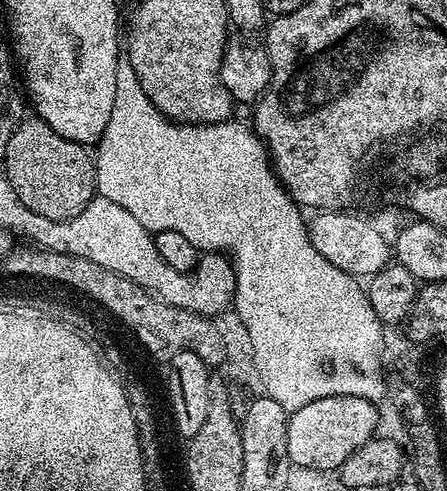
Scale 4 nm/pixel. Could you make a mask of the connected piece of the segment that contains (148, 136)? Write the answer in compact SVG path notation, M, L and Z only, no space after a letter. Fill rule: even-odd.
M124 56L118 60L118 72L114 72L114 88L116 95L112 115L106 124L106 132L102 132L100 141L94 150L96 193L105 197L106 200L112 200L121 205L127 212L130 212L131 216L134 216L135 220L138 220L138 223L151 232L173 230L179 232L181 236L186 236L186 240L190 240L190 244L194 244L197 251L221 251L230 255L237 278L234 314L248 329L250 342L255 343L259 370L263 373L263 379L259 385L264 388L296 386L297 392L305 394L303 397L308 400L326 396L362 396L371 402L383 399L385 397L384 372L378 366L378 344L383 340L382 323L370 304L365 287L351 274L342 272L342 268L334 268L334 264L330 264L330 260L326 260L322 252L312 247L312 241L308 235L308 222L300 215L303 214L301 207L297 206L284 190L275 170L272 169L268 147L264 145L264 140L257 136L255 129L251 125L244 125L233 120L209 124L171 122L166 115L158 112L158 108L154 108L150 96L142 92L142 84L138 84L138 76L128 63L127 57Z

